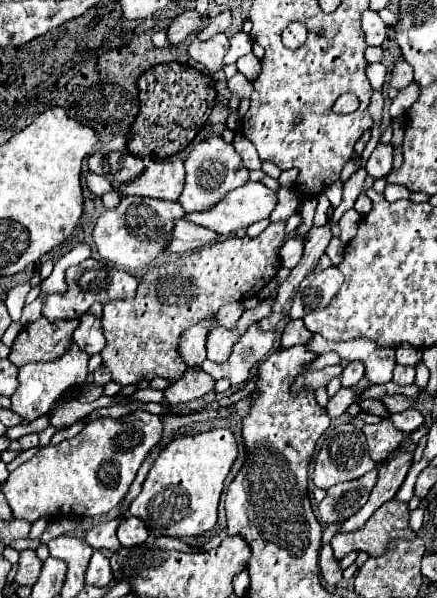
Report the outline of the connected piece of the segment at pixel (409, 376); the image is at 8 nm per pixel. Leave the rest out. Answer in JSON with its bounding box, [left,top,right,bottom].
[393,365,415,385]

